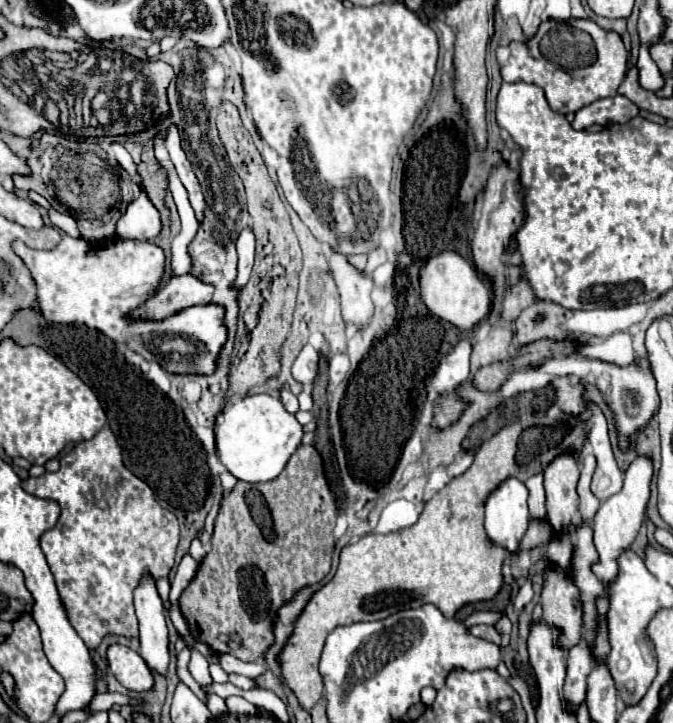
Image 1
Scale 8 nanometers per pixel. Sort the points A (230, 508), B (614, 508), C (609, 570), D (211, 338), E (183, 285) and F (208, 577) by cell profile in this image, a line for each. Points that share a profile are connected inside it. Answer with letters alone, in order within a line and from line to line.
A F
B C
D
E

